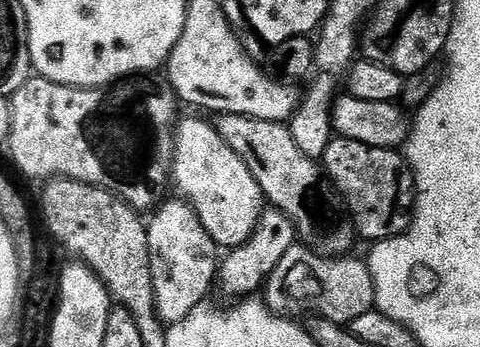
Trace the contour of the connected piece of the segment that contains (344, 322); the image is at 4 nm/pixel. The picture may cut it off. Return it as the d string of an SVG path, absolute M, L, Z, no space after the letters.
M302 244L292 245L289 251L285 251L285 259L277 263L277 267L265 282L265 304L272 316L280 318L290 318L291 297L303 309L308 309L316 318L323 318L332 321L335 325L344 327L350 326L353 319L358 319L360 315L372 312L375 309L375 284L371 278L371 272L366 260L355 258L355 255L348 255L340 259L330 259L319 257Z

